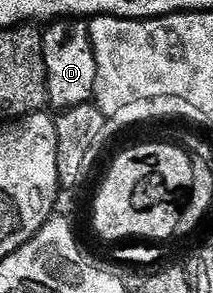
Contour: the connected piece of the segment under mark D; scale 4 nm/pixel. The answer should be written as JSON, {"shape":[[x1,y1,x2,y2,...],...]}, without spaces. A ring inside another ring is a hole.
{"shape":[[82,18,55,20,43,31,42,45,44,66,48,70,49,107,59,113,91,103,96,90,96,54,92,46,89,23]]}

